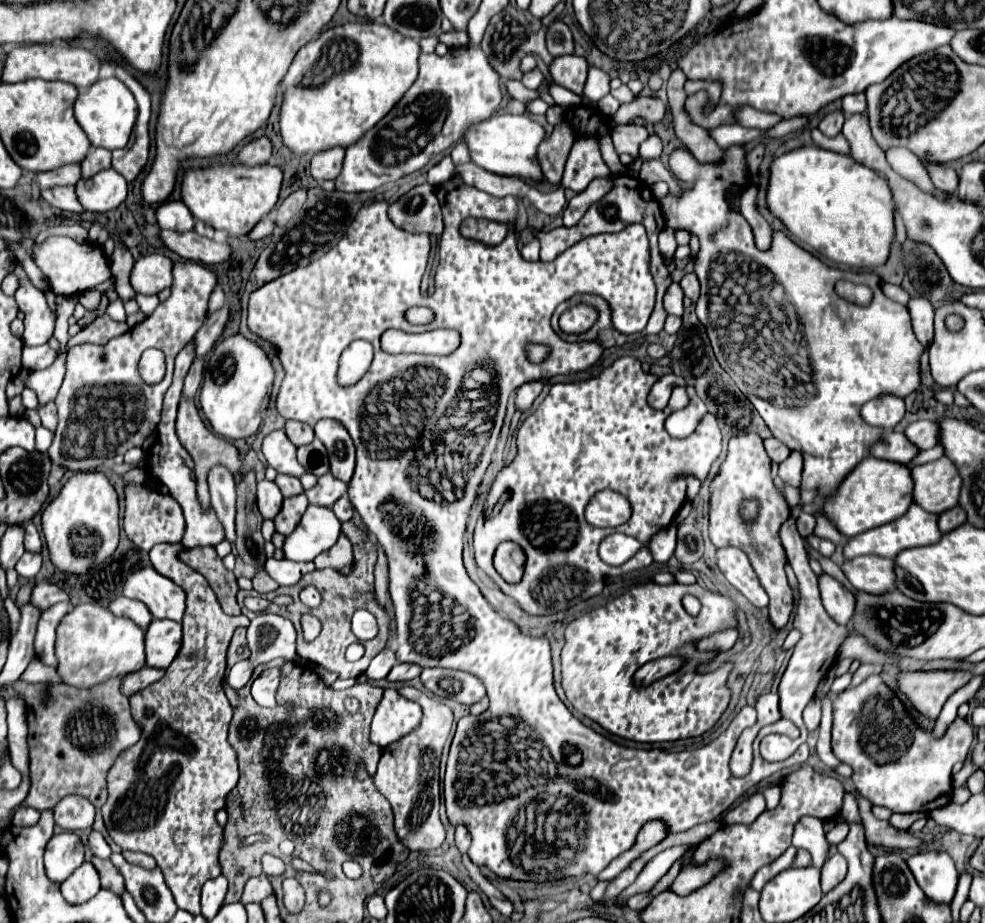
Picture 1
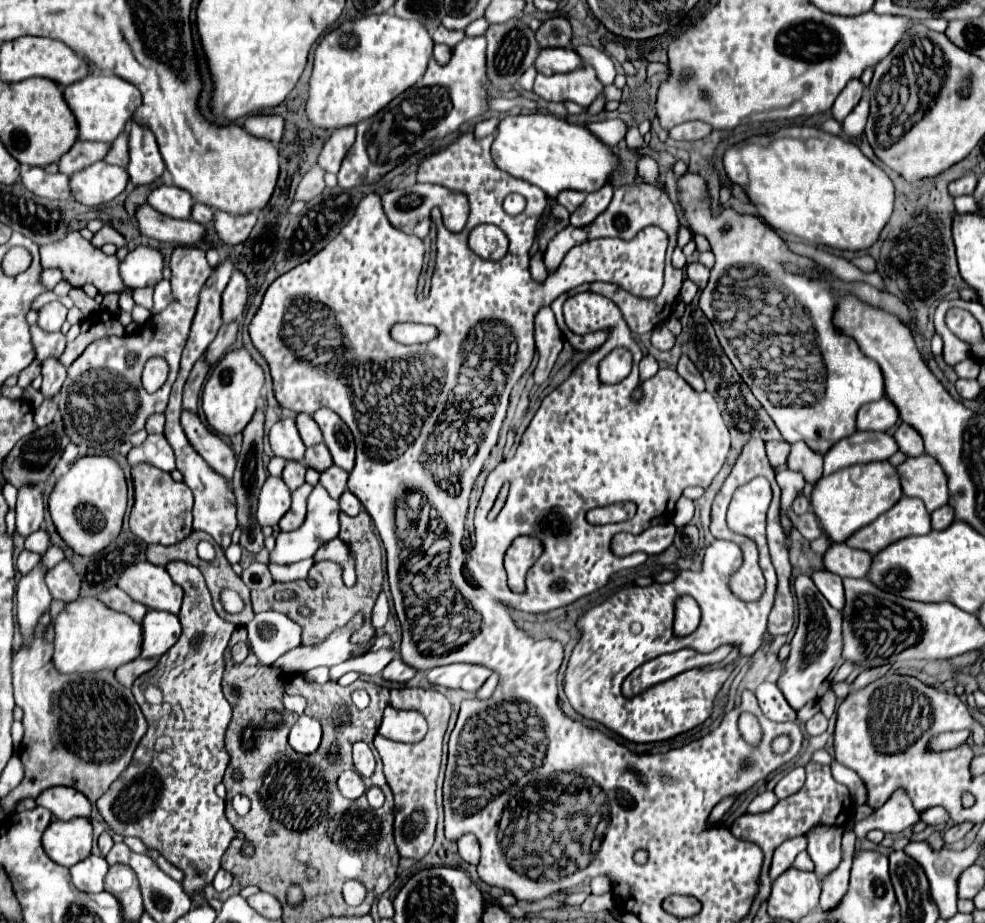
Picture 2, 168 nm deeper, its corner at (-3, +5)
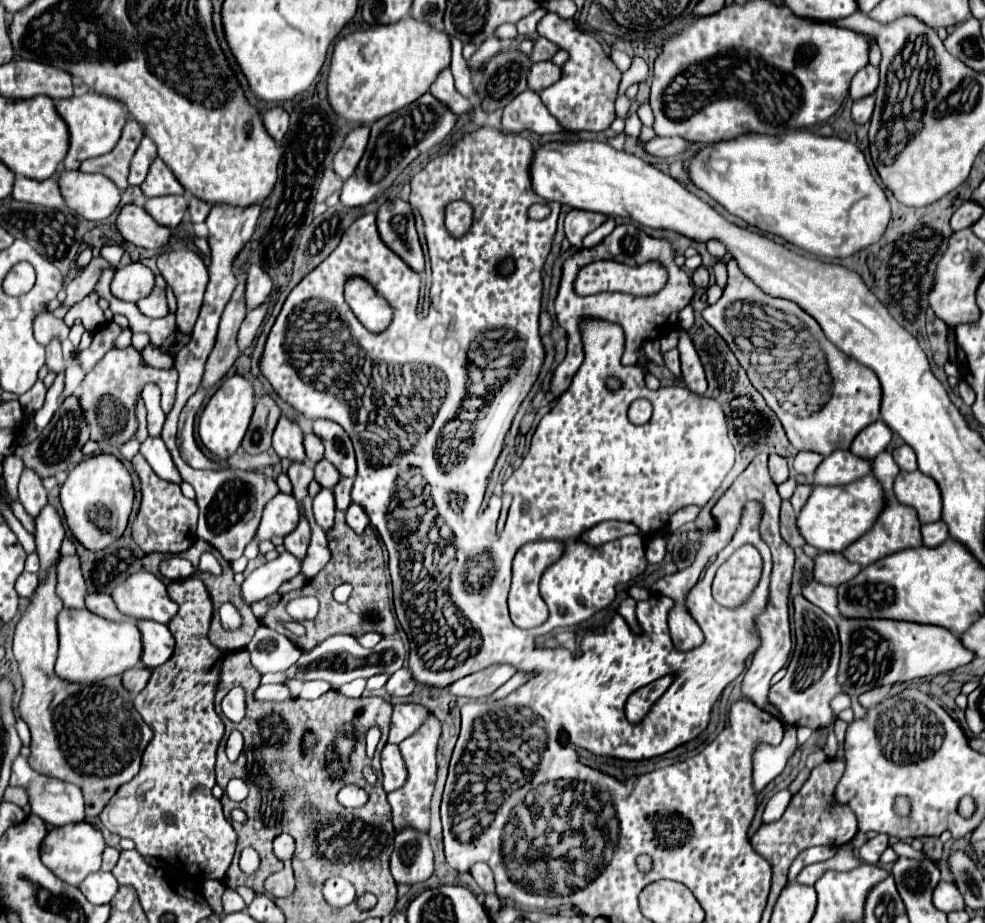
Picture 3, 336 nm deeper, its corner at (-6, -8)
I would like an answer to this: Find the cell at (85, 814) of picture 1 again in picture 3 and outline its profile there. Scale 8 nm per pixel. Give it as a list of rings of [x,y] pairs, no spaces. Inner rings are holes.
[[[17,757],[15,765],[13,765],[13,773],[11,773],[11,785],[19,785],[25,787],[25,791],[29,793],[29,807],[31,813],[39,815],[45,823],[51,825],[67,825],[67,823],[75,823],[75,821],[83,821],[85,819],[85,809],[83,809],[83,795],[81,789],[77,785],[71,785],[67,781],[57,781],[55,777],[45,777],[37,771],[33,771],[27,763],[25,757]]]

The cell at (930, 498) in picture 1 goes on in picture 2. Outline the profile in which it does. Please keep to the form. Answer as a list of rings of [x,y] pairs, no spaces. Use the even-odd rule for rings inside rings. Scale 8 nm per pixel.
[[[922,454],[908,458],[898,466],[898,474],[904,496],[916,496],[924,500],[928,512],[934,512],[948,504],[948,476],[932,456]]]

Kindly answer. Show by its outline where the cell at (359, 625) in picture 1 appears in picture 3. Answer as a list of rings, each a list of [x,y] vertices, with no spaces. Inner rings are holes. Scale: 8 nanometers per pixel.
[[[333,635],[329,639],[325,639],[321,645],[317,645],[315,649],[311,649],[309,653],[301,655],[301,659],[287,671],[279,673],[265,673],[261,675],[261,684],[278,684],[284,683],[287,677],[299,677],[299,679],[323,679],[327,683],[331,683],[333,689],[341,687],[343,683],[349,683],[357,677],[373,677],[379,673],[387,673],[393,675],[397,669],[401,669],[405,665],[407,659],[407,649],[403,645],[401,639],[395,637],[383,637],[373,649],[365,649],[357,643],[355,637],[351,635]]]

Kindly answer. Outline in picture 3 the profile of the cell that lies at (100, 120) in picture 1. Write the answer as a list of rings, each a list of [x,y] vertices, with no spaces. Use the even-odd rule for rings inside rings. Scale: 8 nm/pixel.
[[[91,91],[81,97],[69,97],[69,99],[57,101],[55,109],[63,117],[69,129],[69,151],[63,161],[63,167],[67,171],[79,169],[79,165],[89,157],[99,157],[103,153],[109,153],[117,145],[121,137],[121,129],[127,119],[127,111],[119,101],[91,93]]]

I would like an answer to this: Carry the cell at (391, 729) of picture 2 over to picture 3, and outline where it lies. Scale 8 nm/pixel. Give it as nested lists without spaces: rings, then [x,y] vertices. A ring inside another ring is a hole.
[[[431,713],[427,715],[425,723],[417,729],[417,733],[413,733],[411,737],[407,737],[405,741],[399,743],[405,767],[407,767],[407,781],[403,787],[387,793],[389,805],[393,809],[393,825],[395,831],[403,831],[403,829],[415,829],[421,833],[429,831],[429,801],[433,795],[433,787],[435,787],[435,779],[437,779],[437,761],[435,761],[435,753],[437,753],[437,741],[441,737],[441,721]]]

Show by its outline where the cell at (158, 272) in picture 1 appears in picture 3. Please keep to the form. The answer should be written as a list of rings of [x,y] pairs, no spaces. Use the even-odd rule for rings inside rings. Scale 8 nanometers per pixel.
[[[131,263],[115,271],[111,293],[121,301],[139,301],[139,297],[145,297],[153,289],[153,285],[153,271],[141,263]]]

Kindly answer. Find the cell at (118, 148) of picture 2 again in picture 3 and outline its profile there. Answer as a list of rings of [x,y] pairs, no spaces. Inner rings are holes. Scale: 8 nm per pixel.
[[[145,137],[131,161],[131,175],[129,175],[129,185],[141,185],[147,177],[147,171],[151,163],[157,159],[157,145]]]

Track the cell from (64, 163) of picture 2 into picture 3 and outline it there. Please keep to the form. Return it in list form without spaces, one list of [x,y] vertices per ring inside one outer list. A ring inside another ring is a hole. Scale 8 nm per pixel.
[[[129,115],[127,123],[123,127],[123,135],[121,135],[119,143],[115,145],[115,149],[111,149],[111,153],[107,153],[107,155],[83,161],[83,165],[79,169],[83,173],[101,173],[101,175],[109,177],[121,191],[125,191],[129,187],[129,183],[127,183],[129,165],[131,165],[131,159],[143,137],[145,137],[143,125],[139,125]]]

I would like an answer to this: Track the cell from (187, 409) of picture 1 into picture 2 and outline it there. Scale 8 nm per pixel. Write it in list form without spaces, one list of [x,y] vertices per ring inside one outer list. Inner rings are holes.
[[[200,358],[194,364],[192,372],[190,372],[190,378],[186,380],[186,386],[184,386],[184,410],[192,412],[192,414],[198,414],[198,396],[200,396],[200,390],[204,386],[208,370],[210,370],[210,366],[204,362],[204,358]]]

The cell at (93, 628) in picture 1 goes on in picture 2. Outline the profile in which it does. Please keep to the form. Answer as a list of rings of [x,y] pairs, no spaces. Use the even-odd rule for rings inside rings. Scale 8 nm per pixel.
[[[78,598],[68,602],[64,612],[56,616],[54,664],[64,674],[116,670],[118,666],[136,660],[142,650],[142,626],[130,616],[110,610],[96,598]]]

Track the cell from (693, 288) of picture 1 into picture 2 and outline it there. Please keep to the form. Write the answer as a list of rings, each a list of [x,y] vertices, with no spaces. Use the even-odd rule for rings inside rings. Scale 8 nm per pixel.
[[[692,262],[692,264],[686,266],[686,274],[700,290],[706,288],[706,282],[708,282],[708,276],[710,276],[710,270],[706,266],[702,266],[698,262]]]

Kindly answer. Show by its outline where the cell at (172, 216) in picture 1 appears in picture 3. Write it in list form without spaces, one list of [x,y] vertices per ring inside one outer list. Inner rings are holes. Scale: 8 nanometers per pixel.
[[[163,195],[147,199],[145,211],[165,227],[177,227],[187,211],[187,199],[183,195]]]

